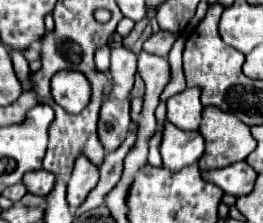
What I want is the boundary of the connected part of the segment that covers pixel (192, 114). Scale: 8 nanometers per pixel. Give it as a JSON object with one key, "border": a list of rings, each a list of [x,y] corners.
{"border":[[[186,88],[172,98],[168,98],[168,112],[166,118],[184,130],[198,130],[202,118],[202,104],[200,104],[200,88]]]}

